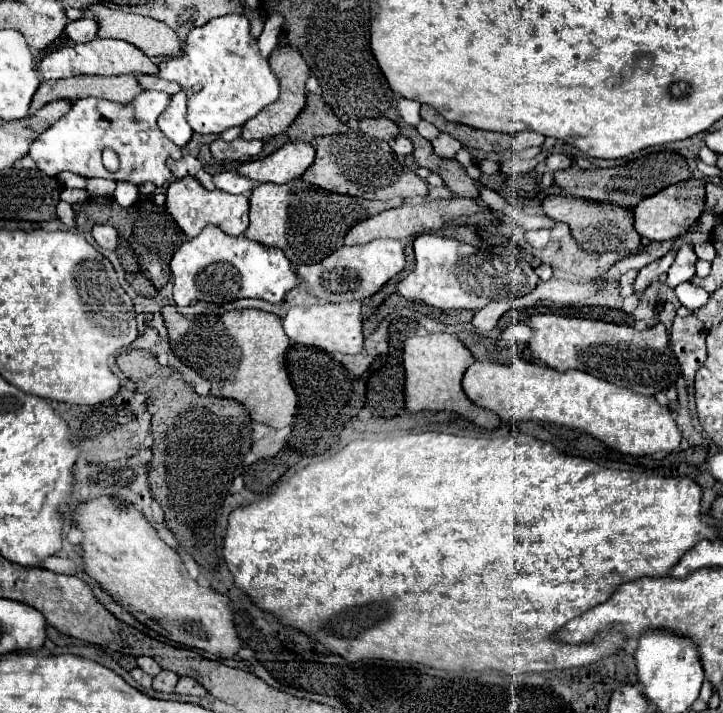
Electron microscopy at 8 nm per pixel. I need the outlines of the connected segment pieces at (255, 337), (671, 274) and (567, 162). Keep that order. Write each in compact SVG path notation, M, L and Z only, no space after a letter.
M172 305L162 307L162 317L164 317L164 325L168 329L168 339L170 339L170 347L174 351L174 355L188 365L190 369L194 369L198 375L202 375L204 379L210 379L210 393L214 397L226 397L226 399L234 399L240 405L246 407L248 415L252 417L252 421L280 429L292 423L292 417L296 413L296 403L298 397L290 385L286 367L284 367L284 357L286 357L286 349L288 349L288 335L282 329L282 321L266 311L258 311L258 309L242 309L242 311L228 311L222 315L198 315L192 319L186 319L184 315L176 313Z
M684 243L678 253L676 253L676 259L672 263L672 267L668 269L668 285L670 287L676 287L684 281L690 281L694 275L696 275L696 253L694 253L694 247L690 243Z
M550 153L550 155L546 157L546 167L548 167L550 171L568 169L570 165L572 165L572 159L570 159L568 155L564 155L564 153Z

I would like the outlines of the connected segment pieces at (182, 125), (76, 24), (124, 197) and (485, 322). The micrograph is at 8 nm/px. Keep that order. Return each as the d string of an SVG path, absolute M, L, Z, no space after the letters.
M180 91L172 97L168 109L158 117L158 127L178 147L184 147L190 141L192 129L186 123L186 93Z
M78 19L70 21L64 29L66 37L74 43L88 43L96 37L96 21L94 19Z
M118 183L118 187L112 193L112 197L114 197L114 201L118 205L128 207L128 205L132 205L138 199L138 187L132 185L132 183Z
M502 299L502 301L492 301L488 303L486 307L478 309L472 317L472 325L478 329L478 331L490 331L496 327L498 319L512 307L516 305L516 301L510 301L510 299Z

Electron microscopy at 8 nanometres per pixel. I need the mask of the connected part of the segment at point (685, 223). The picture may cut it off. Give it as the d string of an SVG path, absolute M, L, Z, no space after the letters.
M702 179L680 181L662 189L662 193L646 197L636 205L634 229L650 241L666 241L670 237L678 237L686 233L698 221L702 211L704 211L704 181Z

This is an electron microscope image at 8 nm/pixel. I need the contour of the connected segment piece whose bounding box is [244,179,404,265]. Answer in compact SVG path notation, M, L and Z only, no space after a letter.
M294 179L284 185L276 183L262 183L252 191L250 197L250 225L246 229L246 237L252 241L258 241L268 247L278 247L284 251L284 255L294 263L294 265L306 265L306 263L318 263L326 259L330 253L340 249L344 245L346 233L360 221L390 209L390 207L400 207L404 201L402 199L390 199L386 203L382 201L368 201L360 197L350 197L350 195L336 195L336 193L326 193L324 189L318 189L314 185L306 185L302 179Z

